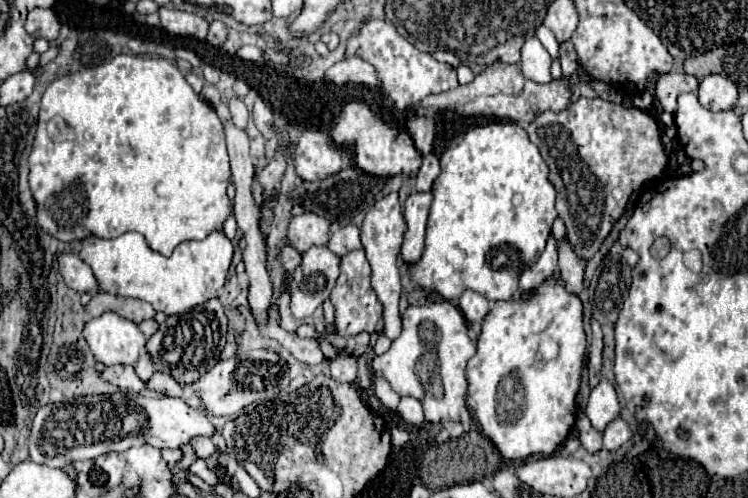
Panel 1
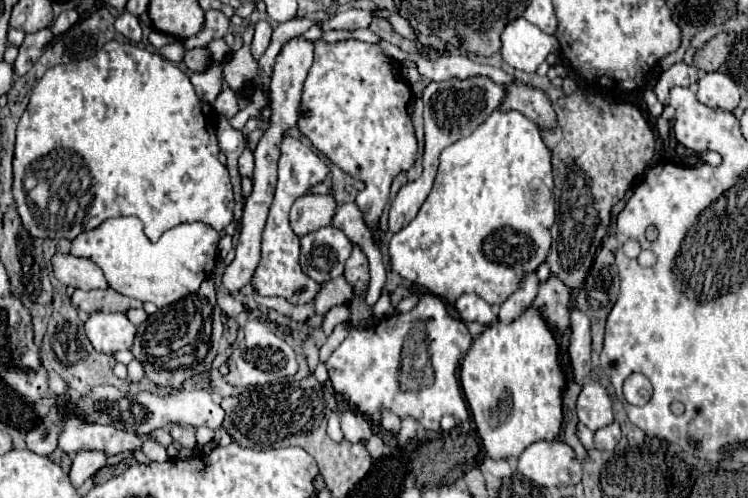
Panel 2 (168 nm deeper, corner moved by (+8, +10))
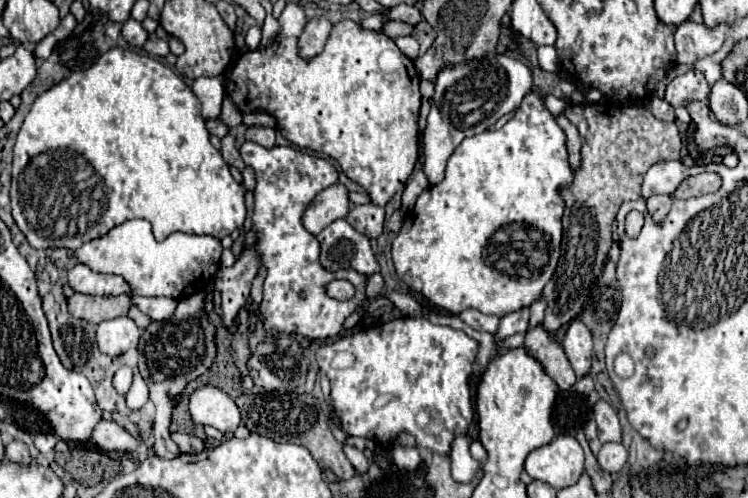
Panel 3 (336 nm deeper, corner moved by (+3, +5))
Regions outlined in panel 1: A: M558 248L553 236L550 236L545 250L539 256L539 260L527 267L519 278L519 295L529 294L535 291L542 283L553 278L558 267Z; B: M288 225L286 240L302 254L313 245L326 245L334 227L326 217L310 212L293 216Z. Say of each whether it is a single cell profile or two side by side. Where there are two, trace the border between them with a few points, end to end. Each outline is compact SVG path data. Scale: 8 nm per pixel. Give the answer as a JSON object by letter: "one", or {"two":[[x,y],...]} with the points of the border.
{"A":"one","B":"one"}

